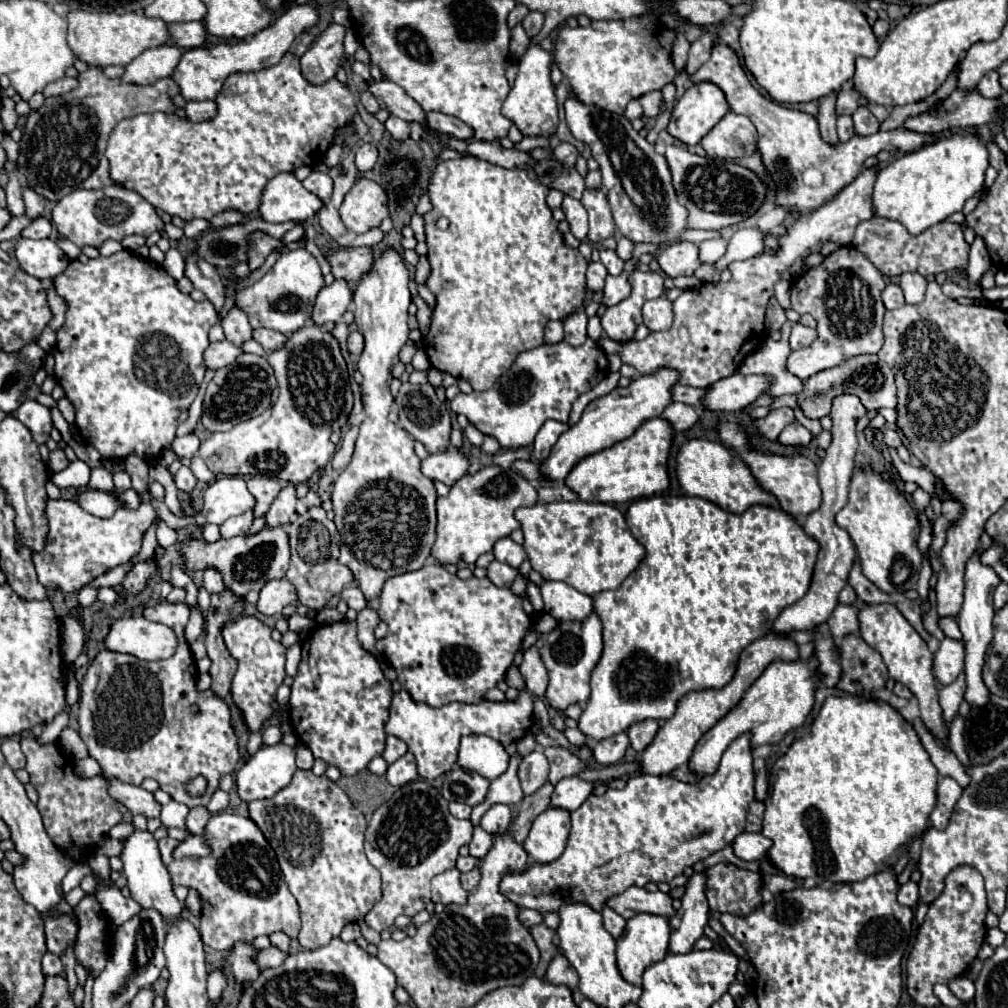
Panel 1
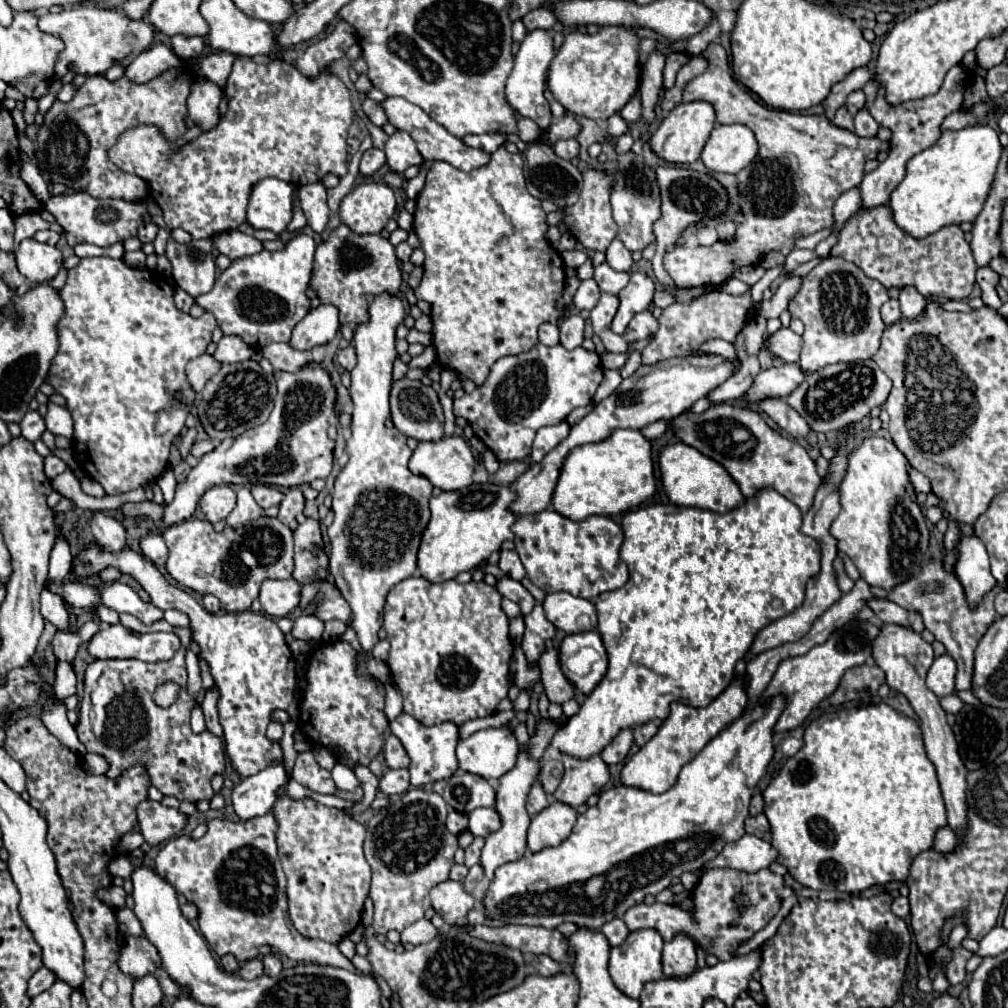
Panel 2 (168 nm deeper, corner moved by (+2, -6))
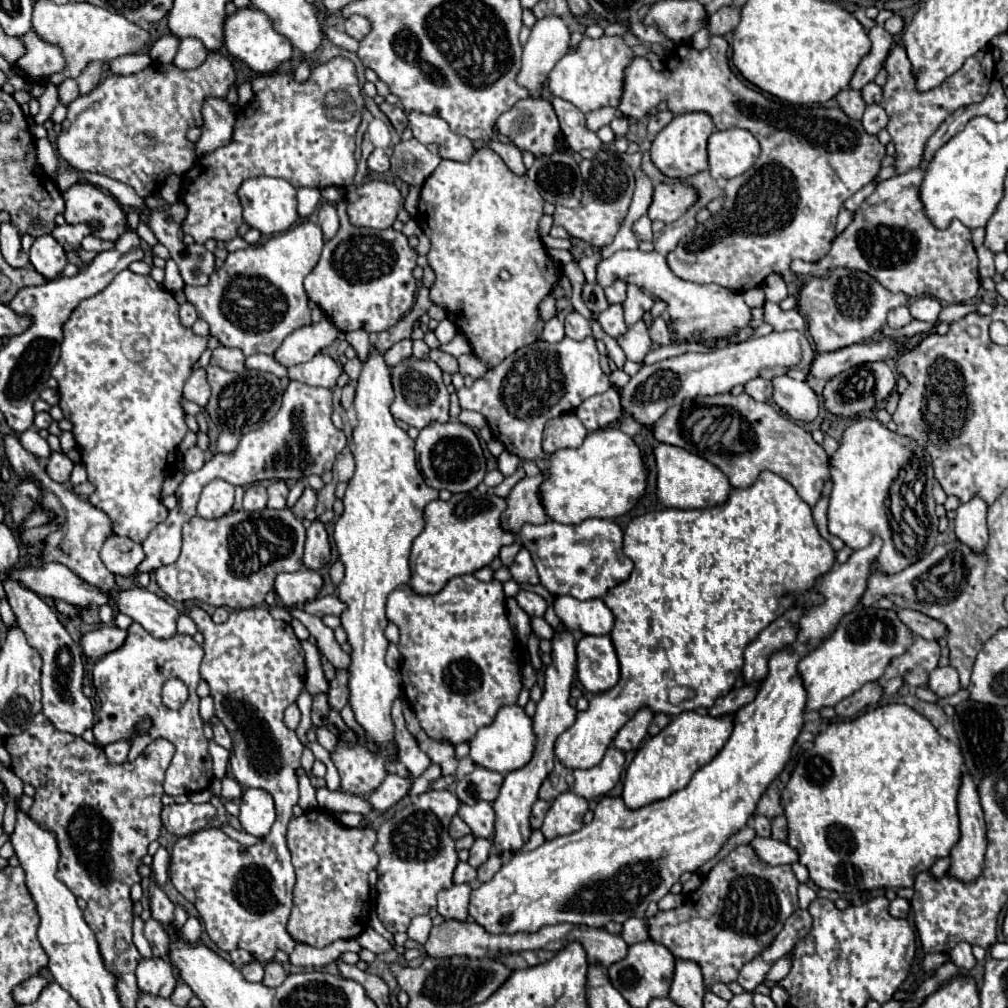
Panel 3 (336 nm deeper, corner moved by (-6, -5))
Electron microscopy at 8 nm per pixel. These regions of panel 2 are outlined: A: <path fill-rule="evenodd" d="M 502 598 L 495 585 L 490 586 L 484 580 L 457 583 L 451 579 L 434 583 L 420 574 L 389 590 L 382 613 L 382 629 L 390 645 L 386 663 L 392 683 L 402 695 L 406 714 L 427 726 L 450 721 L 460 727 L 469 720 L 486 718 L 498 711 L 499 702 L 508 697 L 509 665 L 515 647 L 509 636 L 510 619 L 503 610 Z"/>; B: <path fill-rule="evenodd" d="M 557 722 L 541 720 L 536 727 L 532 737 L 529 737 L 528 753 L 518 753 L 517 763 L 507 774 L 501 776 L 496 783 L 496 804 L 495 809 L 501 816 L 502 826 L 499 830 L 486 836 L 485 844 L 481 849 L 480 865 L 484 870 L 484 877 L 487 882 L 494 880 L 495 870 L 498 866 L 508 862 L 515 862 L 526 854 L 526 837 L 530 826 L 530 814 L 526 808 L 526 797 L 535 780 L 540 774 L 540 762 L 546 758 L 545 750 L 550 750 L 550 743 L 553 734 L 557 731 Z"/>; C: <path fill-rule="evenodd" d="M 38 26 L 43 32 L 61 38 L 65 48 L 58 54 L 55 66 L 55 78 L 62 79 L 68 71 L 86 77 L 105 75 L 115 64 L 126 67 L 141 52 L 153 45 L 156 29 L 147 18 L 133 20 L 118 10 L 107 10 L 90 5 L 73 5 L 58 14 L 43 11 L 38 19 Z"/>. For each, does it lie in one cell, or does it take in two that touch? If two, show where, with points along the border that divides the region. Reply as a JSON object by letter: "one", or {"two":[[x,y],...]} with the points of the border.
{"A":"one","B":"one","C":"one"}

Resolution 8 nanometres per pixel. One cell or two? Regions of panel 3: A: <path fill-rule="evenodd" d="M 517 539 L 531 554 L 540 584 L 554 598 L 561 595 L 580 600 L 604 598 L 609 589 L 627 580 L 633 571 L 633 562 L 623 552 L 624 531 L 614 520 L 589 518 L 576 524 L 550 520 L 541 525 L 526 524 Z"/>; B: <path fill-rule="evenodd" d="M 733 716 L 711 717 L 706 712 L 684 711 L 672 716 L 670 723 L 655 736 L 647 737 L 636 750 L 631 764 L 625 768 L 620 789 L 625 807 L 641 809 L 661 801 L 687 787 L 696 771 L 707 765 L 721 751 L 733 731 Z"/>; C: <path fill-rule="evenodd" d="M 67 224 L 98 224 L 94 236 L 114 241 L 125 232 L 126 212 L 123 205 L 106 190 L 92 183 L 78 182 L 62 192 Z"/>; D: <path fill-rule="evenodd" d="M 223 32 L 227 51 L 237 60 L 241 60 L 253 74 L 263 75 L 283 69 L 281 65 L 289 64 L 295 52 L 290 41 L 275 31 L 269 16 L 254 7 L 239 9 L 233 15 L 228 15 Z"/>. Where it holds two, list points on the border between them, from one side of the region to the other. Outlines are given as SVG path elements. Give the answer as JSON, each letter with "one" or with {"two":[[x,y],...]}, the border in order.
{"A":"one","B":"one","C":"one","D":"one"}

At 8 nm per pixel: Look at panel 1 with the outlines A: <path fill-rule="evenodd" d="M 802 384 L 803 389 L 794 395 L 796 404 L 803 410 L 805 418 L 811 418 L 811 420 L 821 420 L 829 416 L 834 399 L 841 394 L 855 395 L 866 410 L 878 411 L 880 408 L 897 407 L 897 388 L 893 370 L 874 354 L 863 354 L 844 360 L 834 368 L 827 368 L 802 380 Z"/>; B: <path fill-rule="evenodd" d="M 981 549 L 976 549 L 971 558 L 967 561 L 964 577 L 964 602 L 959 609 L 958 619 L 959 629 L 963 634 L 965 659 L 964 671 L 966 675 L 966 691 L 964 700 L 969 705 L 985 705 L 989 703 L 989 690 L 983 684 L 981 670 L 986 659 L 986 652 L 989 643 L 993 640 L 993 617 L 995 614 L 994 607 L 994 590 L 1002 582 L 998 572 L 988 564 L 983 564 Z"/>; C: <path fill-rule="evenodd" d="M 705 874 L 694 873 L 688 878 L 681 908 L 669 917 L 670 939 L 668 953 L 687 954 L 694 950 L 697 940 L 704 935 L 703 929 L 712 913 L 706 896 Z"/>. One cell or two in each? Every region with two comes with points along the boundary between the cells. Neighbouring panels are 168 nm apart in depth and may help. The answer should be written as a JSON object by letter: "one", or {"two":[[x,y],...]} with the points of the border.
{"A":"one","B":"one","C":"one"}

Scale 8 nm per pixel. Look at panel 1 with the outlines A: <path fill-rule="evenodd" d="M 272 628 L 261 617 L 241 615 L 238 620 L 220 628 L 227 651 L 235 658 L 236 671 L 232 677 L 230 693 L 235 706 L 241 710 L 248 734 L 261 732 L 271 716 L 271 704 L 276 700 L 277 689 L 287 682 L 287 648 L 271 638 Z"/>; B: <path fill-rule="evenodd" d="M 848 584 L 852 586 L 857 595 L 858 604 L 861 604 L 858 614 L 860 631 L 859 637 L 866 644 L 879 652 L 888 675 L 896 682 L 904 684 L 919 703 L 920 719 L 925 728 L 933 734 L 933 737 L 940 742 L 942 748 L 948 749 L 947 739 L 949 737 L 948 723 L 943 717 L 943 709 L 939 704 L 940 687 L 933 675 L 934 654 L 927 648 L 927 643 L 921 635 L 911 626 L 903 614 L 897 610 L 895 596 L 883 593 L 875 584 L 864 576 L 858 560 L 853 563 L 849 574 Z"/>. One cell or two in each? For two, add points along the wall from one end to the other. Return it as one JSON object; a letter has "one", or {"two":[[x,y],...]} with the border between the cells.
{"A":"one","B":{"two":[[861,604],[885,602],[893,604]]}}

